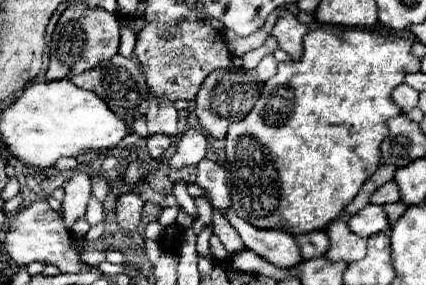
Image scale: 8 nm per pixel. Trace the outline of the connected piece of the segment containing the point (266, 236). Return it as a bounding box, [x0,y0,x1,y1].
[226,207,302,269]

